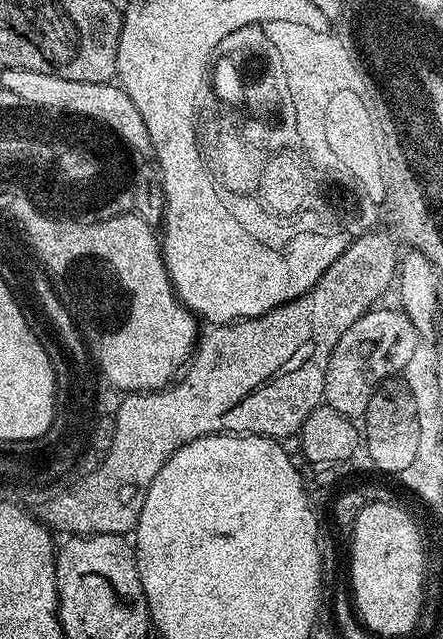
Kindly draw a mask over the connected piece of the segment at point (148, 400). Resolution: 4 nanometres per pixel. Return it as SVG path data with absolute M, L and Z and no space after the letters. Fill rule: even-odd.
M384 229L361 234L350 241L339 260L319 276L319 280L303 296L275 307L258 318L243 318L232 324L217 324L204 331L199 345L194 349L183 373L162 390L129 392L115 406L113 446L103 455L86 478L74 486L65 486L49 494L38 504L35 514L50 531L62 530L65 536L83 534L120 534L129 536L136 531L143 500L159 476L159 468L179 448L204 438L206 434L240 434L258 438L286 440L300 431L311 412L322 405L325 397L325 377L331 352L343 340L343 332L355 324L389 290L389 285L399 274L399 246L394 235Z

